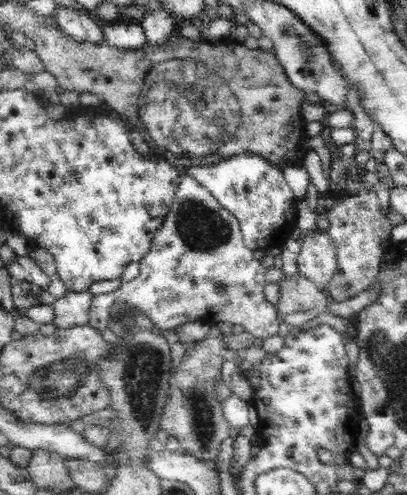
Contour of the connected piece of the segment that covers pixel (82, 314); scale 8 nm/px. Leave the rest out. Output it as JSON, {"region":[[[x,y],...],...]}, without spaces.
{"region":[[[88,290],[83,292],[66,292],[60,299],[53,299],[55,311],[53,324],[57,329],[75,328],[88,323],[89,309],[93,294]]]}

